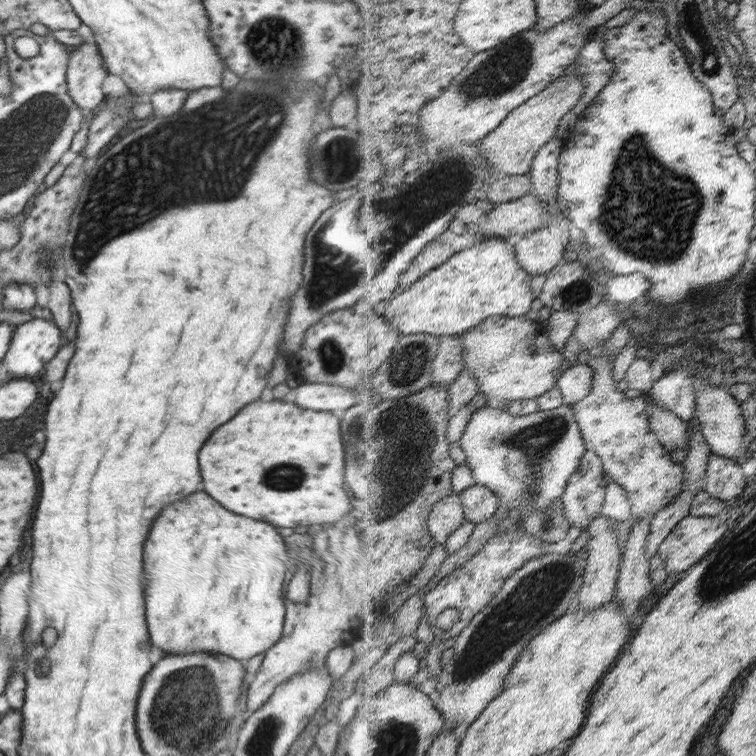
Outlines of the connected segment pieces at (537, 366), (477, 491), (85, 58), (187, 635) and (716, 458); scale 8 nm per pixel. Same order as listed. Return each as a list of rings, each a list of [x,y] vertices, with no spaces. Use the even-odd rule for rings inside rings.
[[[496,315],[464,335],[465,368],[476,373],[481,391],[490,404],[508,409],[516,400],[538,399],[559,385],[566,369],[566,355],[552,343],[545,326],[543,322],[532,321],[526,316]]]
[[[476,484],[462,494],[466,518],[474,521],[476,526],[492,519],[499,512],[500,495],[492,488]]]
[[[86,41],[76,46],[66,71],[67,92],[73,102],[82,109],[95,109],[107,99],[102,84],[108,74],[97,43]]]
[[[204,489],[198,490],[180,501],[170,503],[168,507],[160,511],[160,515],[154,519],[150,527],[150,536],[146,537],[144,544],[144,566],[145,569],[145,614],[148,625],[148,633],[151,645],[162,649],[165,654],[172,653],[196,653],[204,651],[211,654],[226,655],[236,660],[246,660],[258,654],[265,654],[268,648],[272,648],[281,639],[282,627],[284,626],[285,600],[282,597],[284,578],[288,572],[287,562],[293,562],[285,540],[278,529],[264,521],[259,521],[247,516],[232,512],[218,504]]]
[[[713,453],[705,490],[728,506],[744,494],[744,488],[750,484],[751,480],[744,474],[738,459]]]

